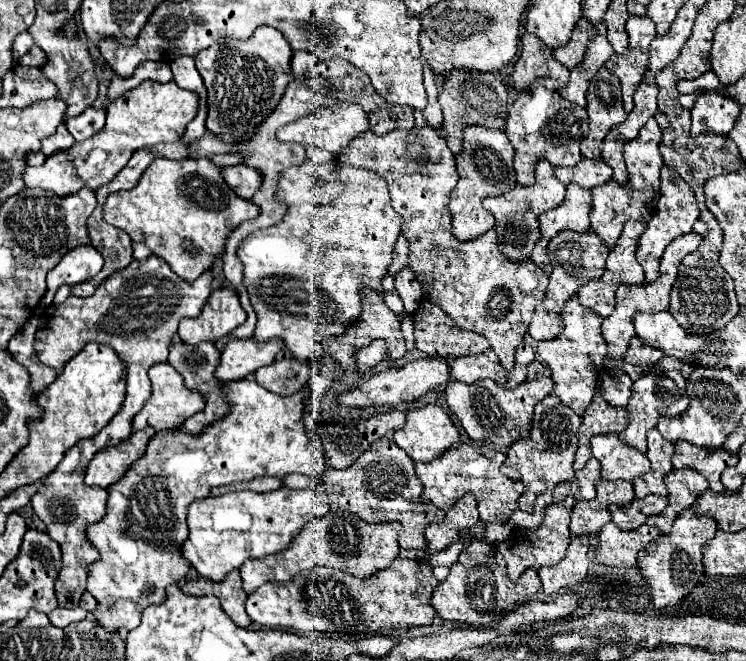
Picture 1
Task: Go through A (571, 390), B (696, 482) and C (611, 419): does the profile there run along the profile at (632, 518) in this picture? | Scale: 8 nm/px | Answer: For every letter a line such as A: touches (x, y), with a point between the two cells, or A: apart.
A: apart
B: touches (660, 512)
C: apart

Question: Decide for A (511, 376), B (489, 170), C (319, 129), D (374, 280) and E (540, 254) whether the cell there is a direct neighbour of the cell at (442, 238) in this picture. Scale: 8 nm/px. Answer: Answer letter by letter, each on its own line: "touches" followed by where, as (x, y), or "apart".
A: touches (500, 362)
B: touches (449, 211)
C: touches (351, 141)
D: touches (386, 185)
E: touches (539, 265)

